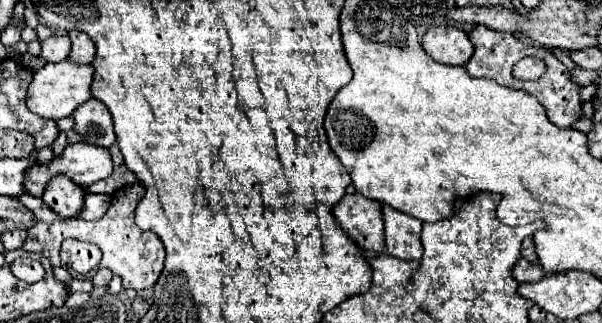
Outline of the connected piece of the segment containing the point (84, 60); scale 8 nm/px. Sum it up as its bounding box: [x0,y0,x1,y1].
[68,30,96,64]

